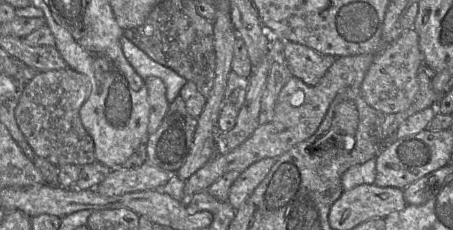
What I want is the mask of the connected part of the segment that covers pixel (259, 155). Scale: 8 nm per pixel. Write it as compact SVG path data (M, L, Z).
M364 53L359 55L337 57L330 68L326 71L324 76L314 86L309 86L301 79L291 76L278 95L272 120L269 123L259 125L253 134L232 152L225 155L216 153L205 165L203 165L193 175L191 175L185 181L185 201L189 196L193 195L196 192L206 191L210 185L212 185L224 174L231 171L242 173L249 166L264 158L277 159L298 143L311 137L320 126L331 102L334 100L336 95L345 88L361 87L363 79L374 58L375 53Z

